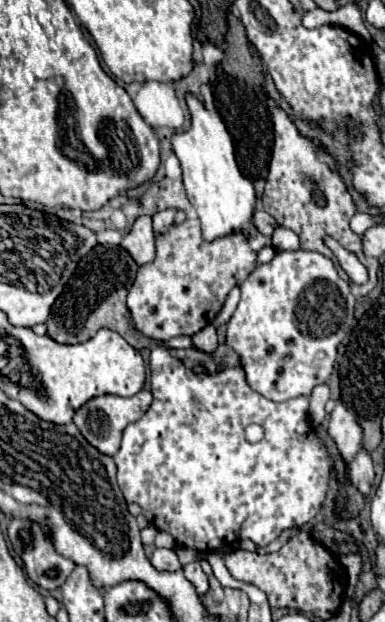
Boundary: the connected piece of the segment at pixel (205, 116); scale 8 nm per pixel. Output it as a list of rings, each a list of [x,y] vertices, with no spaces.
[[[187,93],[187,105],[191,111],[191,127],[173,135],[173,151],[181,161],[187,199],[201,221],[203,239],[213,241],[235,231],[249,235],[253,227],[257,193],[253,183],[245,179],[237,167],[231,135],[227,133],[221,117],[209,111],[199,97]]]

